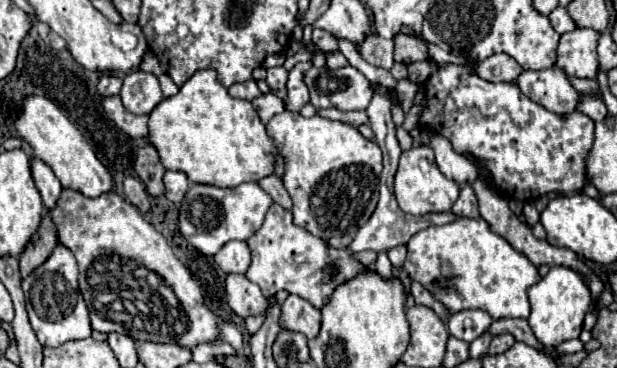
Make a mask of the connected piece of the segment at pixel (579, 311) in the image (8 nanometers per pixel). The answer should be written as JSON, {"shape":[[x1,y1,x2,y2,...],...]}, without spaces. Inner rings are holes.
{"shape":[[552,266,544,278,540,278,534,286,528,288,528,298,532,304,528,324,540,344,558,346,564,340,580,336,584,316,588,314,592,302,592,294,588,290,586,280,578,272,564,266]]}

